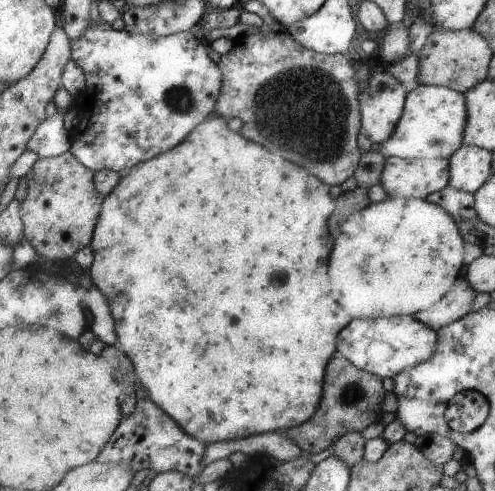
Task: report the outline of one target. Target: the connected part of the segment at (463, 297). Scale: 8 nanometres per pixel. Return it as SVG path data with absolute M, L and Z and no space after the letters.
M464 274L455 281L450 292L445 294L439 302L425 311L414 314L414 317L438 331L473 311L477 297L478 291L471 286L471 282Z

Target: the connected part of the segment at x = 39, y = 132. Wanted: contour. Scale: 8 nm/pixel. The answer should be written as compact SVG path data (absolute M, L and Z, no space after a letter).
M65 113L53 114L35 131L27 150L35 152L39 158L55 157L71 148L72 133L65 130Z

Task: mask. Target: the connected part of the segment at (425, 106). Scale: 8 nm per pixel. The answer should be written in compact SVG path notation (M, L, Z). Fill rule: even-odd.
M419 85L407 95L395 134L382 144L381 151L386 157L407 160L450 159L464 145L469 121L466 94L445 86Z

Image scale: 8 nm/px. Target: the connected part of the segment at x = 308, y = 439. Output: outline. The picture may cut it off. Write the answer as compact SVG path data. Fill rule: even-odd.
M333 358L327 368L322 404L309 422L287 429L287 436L308 454L328 453L341 437L351 432L363 432L373 422L380 420L384 413L381 406L384 391L380 376L361 370L347 358Z

